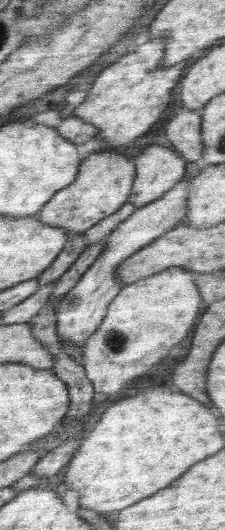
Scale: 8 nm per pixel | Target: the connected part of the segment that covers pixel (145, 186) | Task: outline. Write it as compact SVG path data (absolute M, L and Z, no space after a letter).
M156 141L150 147L146 147L134 161L136 173L130 199L136 209L172 190L172 187L182 180L186 173L186 160L164 141Z

